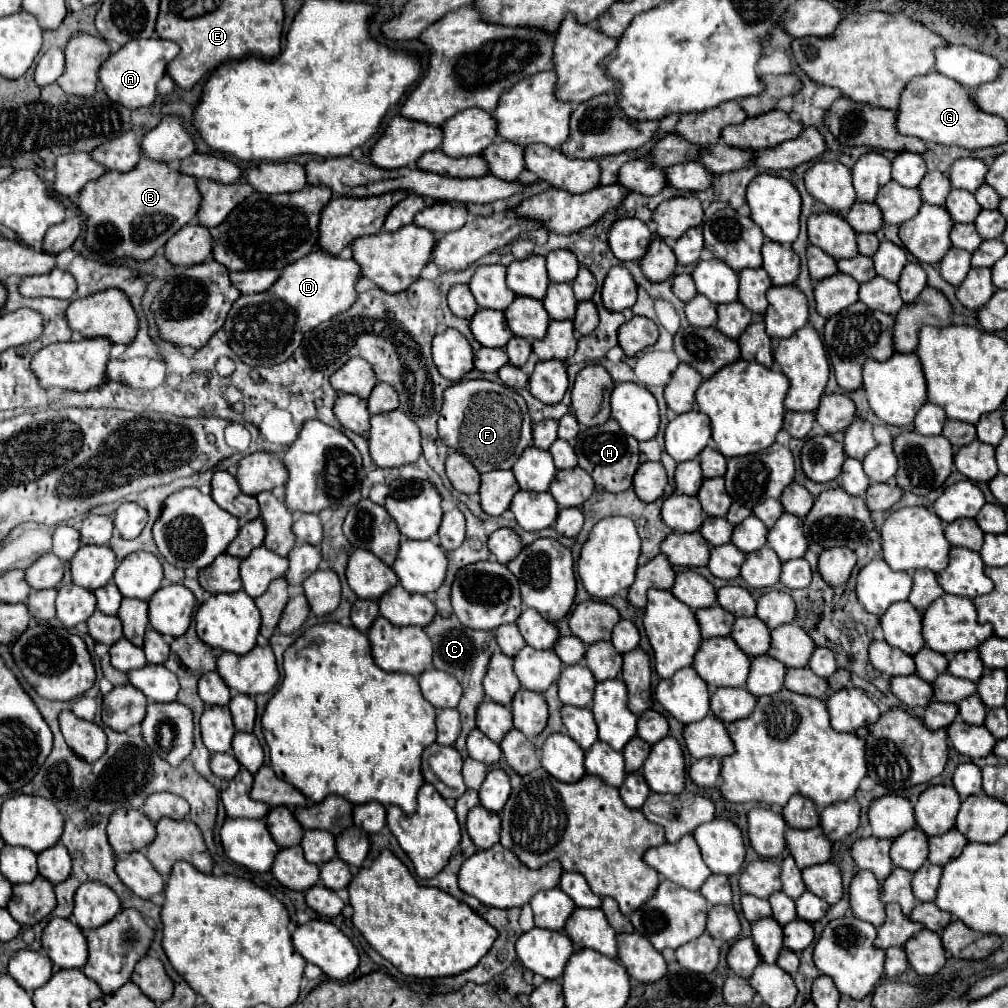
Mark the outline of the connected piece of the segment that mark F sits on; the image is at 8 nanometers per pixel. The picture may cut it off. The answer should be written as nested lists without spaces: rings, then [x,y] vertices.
[[[460,380],[444,390],[438,434],[450,450],[464,454],[478,472],[510,470],[524,448],[532,446],[532,420],[524,398],[514,388],[488,380]]]

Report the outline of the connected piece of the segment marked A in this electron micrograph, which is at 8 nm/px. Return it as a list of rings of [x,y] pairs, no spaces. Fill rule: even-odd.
[[[148,38],[148,40],[130,40],[124,44],[116,54],[110,54],[110,58],[100,66],[98,78],[108,94],[110,100],[126,106],[126,108],[140,108],[150,106],[156,98],[156,82],[164,76],[166,64],[180,52],[176,42],[166,42],[160,38]]]

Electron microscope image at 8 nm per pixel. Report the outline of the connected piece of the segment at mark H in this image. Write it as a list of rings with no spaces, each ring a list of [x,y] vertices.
[[[608,420],[600,426],[582,428],[580,434],[574,440],[574,450],[578,456],[578,466],[586,470],[596,486],[602,486],[606,492],[624,492],[632,486],[632,476],[638,468],[638,440],[632,436],[626,436],[616,420]]]

